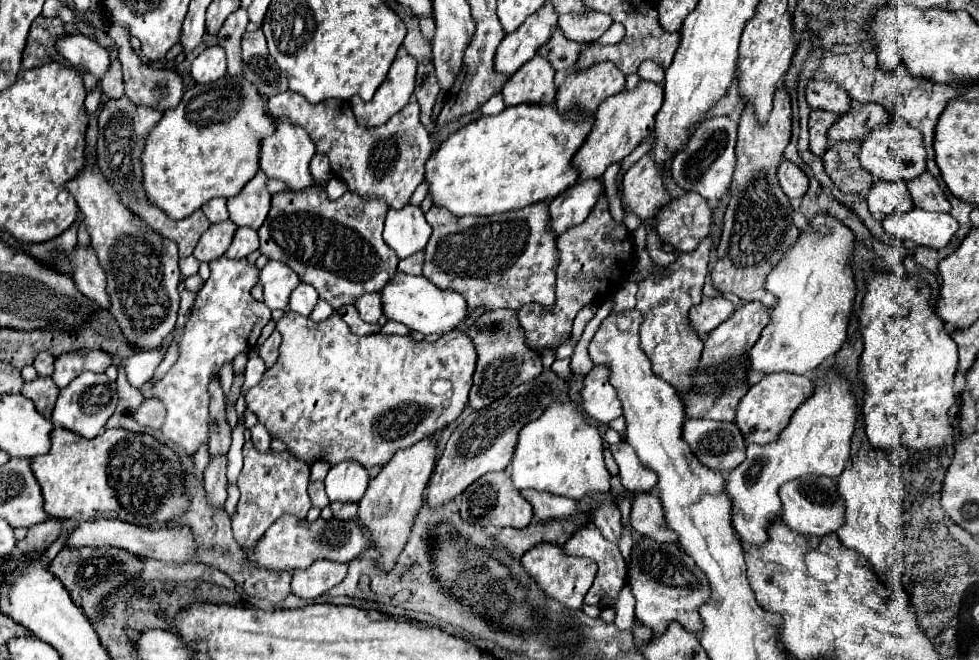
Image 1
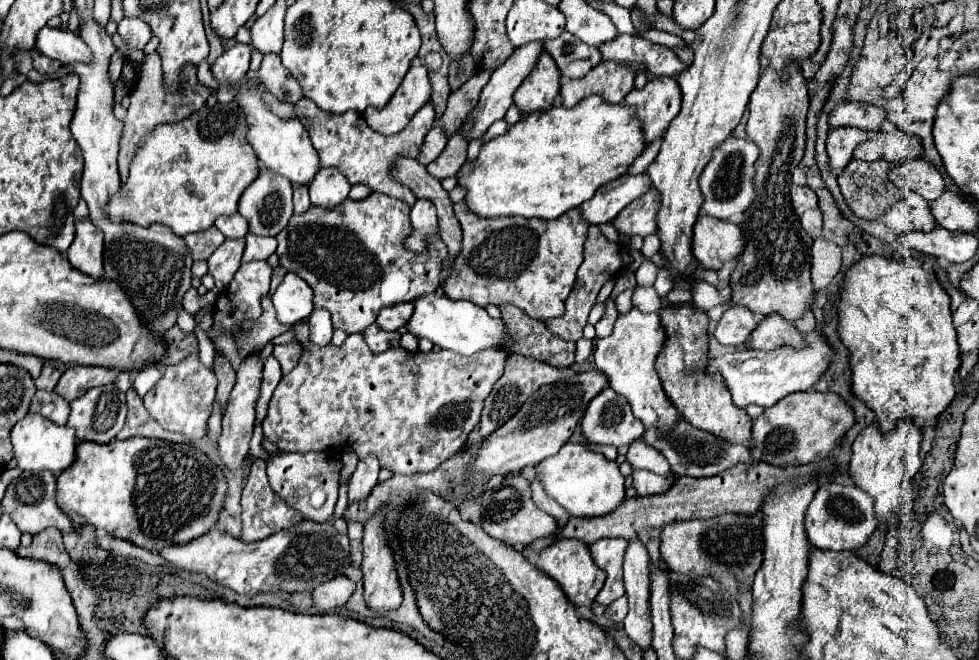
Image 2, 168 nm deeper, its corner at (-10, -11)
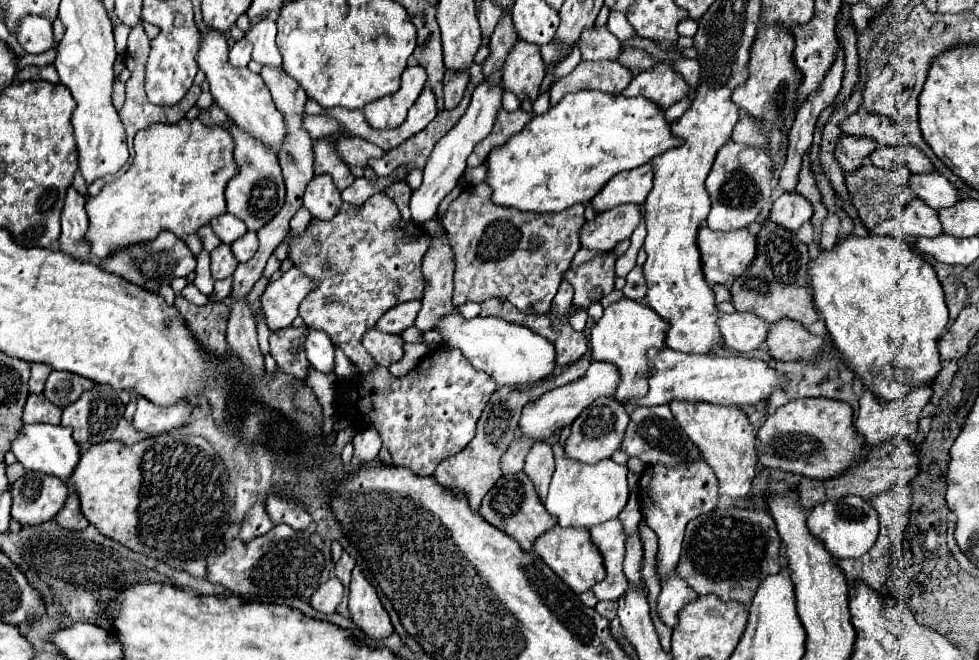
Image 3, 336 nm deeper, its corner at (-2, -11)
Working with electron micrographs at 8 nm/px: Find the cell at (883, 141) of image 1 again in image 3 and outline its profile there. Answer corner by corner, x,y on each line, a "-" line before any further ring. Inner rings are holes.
929,172
929,174
911,174
909,178
909,188
931,208
947,208
955,204
957,200
957,190
953,184
941,176
939,172

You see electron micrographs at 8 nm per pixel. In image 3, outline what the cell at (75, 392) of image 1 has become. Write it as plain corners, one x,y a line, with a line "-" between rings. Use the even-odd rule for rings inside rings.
95,384
63,410
61,426
73,428
77,444
99,444
111,438
123,412
117,392
107,384

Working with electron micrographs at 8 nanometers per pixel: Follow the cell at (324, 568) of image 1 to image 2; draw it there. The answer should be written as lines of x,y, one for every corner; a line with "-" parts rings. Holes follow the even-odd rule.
337,576
329,582
319,584
319,588
313,590
313,602
315,602
315,608
319,610
341,608
347,604
353,592
355,592
355,582
347,576

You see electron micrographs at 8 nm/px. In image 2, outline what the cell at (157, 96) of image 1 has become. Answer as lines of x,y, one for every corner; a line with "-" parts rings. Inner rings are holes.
125,16
119,22
119,34
129,46
143,50
143,46
151,38
151,26
145,20
139,20
137,16

